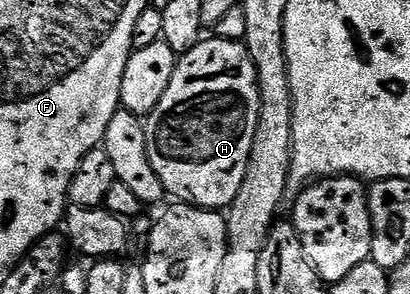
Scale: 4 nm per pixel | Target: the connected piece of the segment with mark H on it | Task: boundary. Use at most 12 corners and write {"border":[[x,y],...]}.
{"border":[[244,42],[180,56],[144,125],[174,200],[228,208],[259,85]]}

